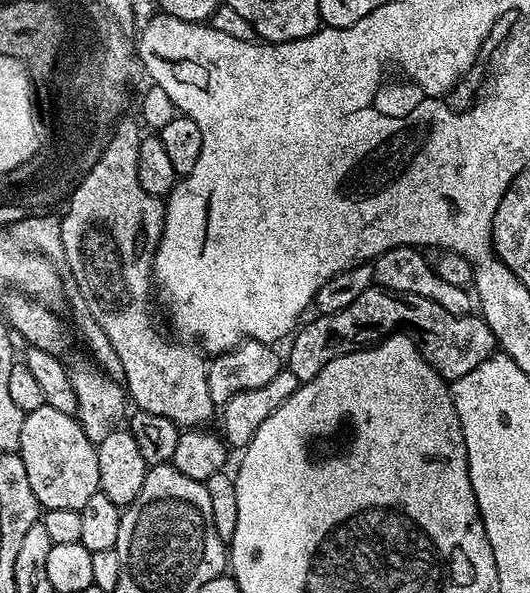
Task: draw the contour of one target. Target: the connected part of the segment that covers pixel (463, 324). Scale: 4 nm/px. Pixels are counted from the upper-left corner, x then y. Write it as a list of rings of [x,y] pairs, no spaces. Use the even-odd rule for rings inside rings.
[[[377,284],[360,292],[360,296],[356,296],[348,308],[340,308],[340,312],[331,314],[318,314],[311,322],[305,322],[297,327],[296,333],[289,339],[290,351],[284,354],[285,365],[299,384],[312,380],[332,360],[353,350],[377,344],[391,334],[404,334],[414,339],[426,363],[450,384],[460,376],[468,376],[472,368],[476,368],[496,350],[493,332],[477,313],[453,314],[424,296],[398,294],[395,290],[383,290]]]

